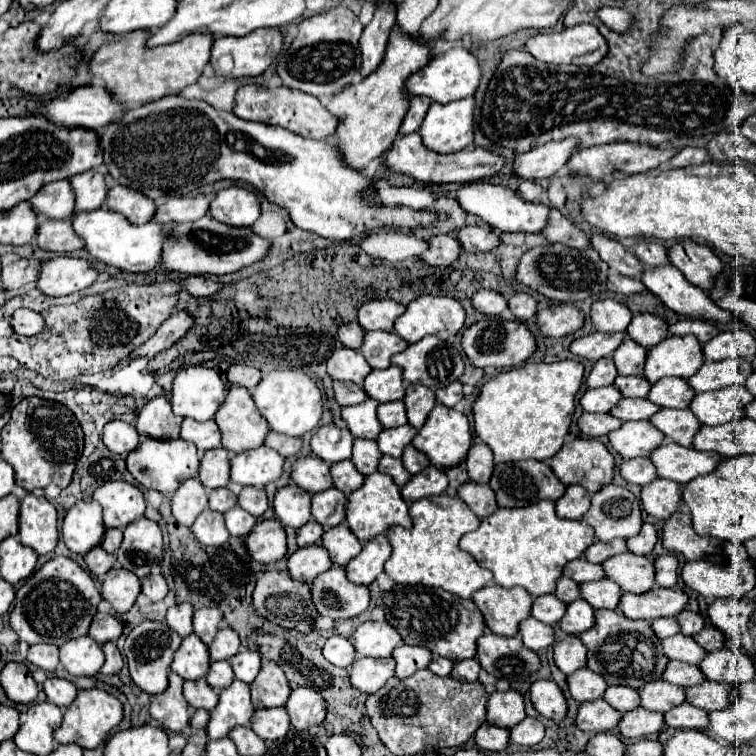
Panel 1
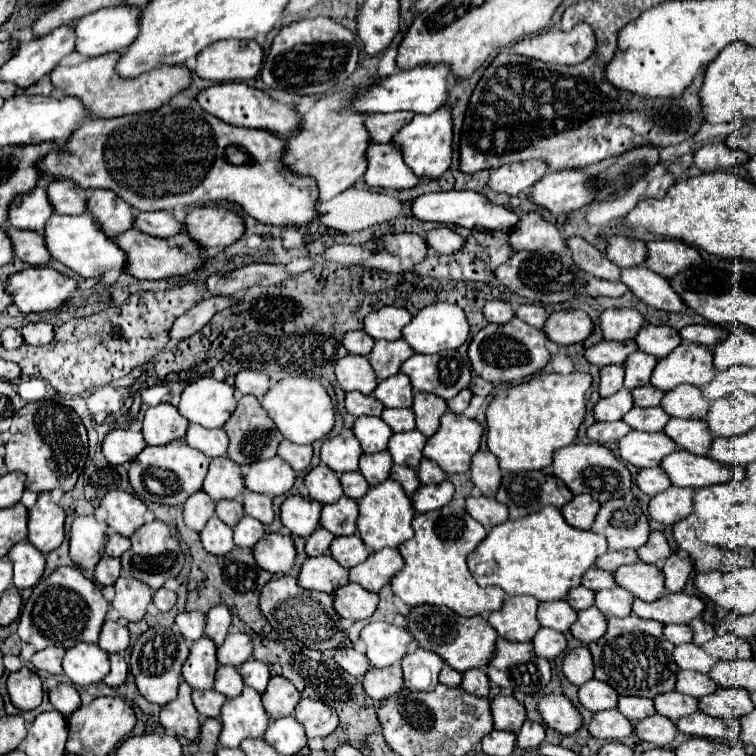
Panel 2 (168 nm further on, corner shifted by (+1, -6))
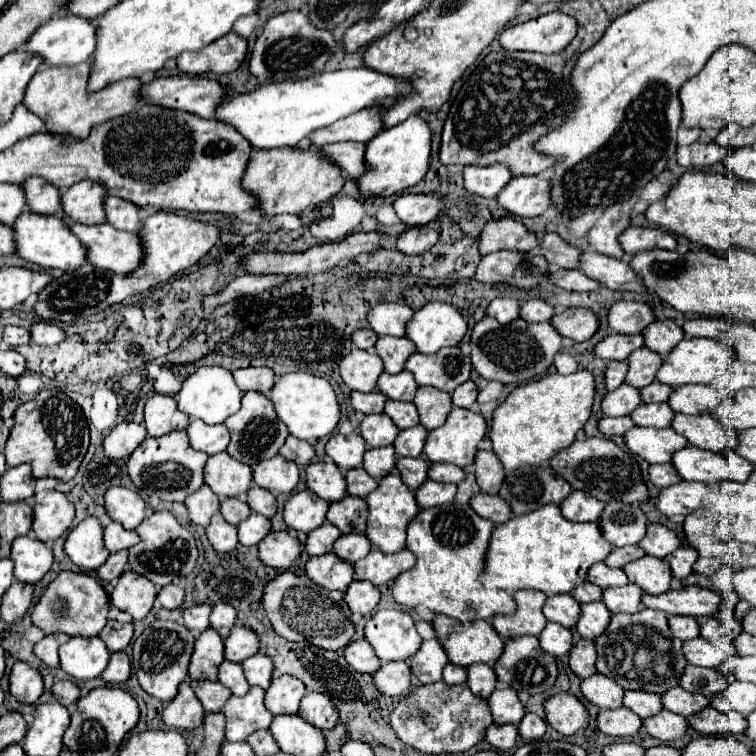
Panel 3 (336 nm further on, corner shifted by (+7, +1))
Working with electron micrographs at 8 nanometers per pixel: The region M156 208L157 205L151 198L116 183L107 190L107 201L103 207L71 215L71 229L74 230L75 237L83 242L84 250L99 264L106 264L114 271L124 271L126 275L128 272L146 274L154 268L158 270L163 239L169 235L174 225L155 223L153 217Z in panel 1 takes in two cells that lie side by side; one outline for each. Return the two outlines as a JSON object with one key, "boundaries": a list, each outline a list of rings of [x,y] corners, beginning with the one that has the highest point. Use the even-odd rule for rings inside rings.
{"boundaries":[[[[118,183],[107,190],[107,201],[104,206],[112,212],[122,214],[127,222],[130,222],[130,225],[135,226],[153,221],[157,208],[156,203],[151,198]]],[[[101,207],[91,212],[78,212],[71,215],[71,229],[75,237],[83,242],[84,250],[87,250],[91,258],[99,264],[106,264],[114,271],[128,272],[150,272],[158,270],[159,258],[162,255],[163,239],[169,235],[173,223],[169,225],[158,225],[154,221],[141,226],[130,225],[122,214],[108,210],[108,207]]]]}

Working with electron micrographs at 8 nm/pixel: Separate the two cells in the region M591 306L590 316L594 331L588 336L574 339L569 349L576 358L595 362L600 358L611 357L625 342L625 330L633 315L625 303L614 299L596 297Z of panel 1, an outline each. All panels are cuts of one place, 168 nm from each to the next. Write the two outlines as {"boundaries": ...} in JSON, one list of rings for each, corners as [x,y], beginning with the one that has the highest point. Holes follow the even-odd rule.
{"boundaries":[[[[596,297],[591,306],[592,327],[597,332],[625,332],[633,318],[628,306],[614,299]]],[[[593,331],[588,336],[574,339],[569,347],[576,358],[588,359],[595,362],[600,358],[611,357],[627,338],[625,332],[602,333]]]]}

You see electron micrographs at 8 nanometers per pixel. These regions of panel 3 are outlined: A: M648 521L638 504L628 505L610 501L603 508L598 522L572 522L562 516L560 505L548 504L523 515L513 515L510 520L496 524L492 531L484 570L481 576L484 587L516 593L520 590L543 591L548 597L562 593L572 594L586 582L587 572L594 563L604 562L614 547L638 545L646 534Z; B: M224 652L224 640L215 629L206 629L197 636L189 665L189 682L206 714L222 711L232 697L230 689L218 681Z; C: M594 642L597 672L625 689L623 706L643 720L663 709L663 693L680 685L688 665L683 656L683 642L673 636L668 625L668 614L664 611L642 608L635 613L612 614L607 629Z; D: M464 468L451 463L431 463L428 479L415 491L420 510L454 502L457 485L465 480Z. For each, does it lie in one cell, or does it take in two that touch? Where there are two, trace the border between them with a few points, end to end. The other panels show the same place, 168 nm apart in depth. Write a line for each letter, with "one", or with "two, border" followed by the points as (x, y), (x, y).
A: two, border (598, 522), (602, 536), (614, 546)
B: two, border (189, 680), (205, 679), (217, 681)
C: two, border (625, 690), (643, 690), (658, 693), (661, 696)
D: two, border (428, 479), (451, 482), (456, 485)

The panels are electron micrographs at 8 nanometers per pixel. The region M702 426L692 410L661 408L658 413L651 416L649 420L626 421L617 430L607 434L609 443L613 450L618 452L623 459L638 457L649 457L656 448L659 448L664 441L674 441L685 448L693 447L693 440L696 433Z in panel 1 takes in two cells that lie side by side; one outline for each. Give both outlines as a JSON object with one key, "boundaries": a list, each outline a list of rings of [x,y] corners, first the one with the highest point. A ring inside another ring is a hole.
{"boundaries":[[[[661,408],[649,418],[649,422],[663,432],[666,439],[685,448],[693,447],[694,437],[702,426],[689,408]]],[[[649,420],[623,422],[620,428],[607,434],[607,437],[613,450],[623,459],[649,457],[668,440]]]]}

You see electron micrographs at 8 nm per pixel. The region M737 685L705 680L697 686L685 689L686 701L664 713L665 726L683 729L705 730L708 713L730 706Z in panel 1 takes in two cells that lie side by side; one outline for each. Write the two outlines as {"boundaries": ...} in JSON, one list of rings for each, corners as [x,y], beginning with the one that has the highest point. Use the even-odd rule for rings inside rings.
{"boundaries":[[[[705,680],[697,686],[690,686],[685,689],[686,701],[697,708],[708,712],[726,709],[730,706],[734,688],[737,685]]],[[[684,701],[682,705],[664,713],[665,726],[677,730],[705,730],[709,723],[708,713],[707,710],[702,710]]]]}

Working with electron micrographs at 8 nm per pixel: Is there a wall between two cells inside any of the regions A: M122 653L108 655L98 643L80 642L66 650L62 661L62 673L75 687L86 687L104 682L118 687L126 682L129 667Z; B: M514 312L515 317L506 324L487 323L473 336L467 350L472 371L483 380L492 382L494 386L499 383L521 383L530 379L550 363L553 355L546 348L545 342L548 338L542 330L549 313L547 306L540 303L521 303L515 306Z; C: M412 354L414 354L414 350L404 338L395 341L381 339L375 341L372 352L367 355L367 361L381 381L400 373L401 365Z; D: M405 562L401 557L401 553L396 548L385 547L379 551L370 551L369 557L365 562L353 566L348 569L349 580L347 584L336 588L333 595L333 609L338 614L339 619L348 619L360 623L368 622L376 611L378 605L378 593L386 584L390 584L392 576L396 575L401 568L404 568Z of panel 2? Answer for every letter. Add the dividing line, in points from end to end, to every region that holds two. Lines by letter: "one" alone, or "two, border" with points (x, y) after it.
A: two, border (109, 655), (109, 669), (102, 680)
B: two, border (515, 317), (519, 317), (530, 325), (541, 329)
C: one
D: two, border (350, 582), (359, 583), (369, 591), (377, 593)

